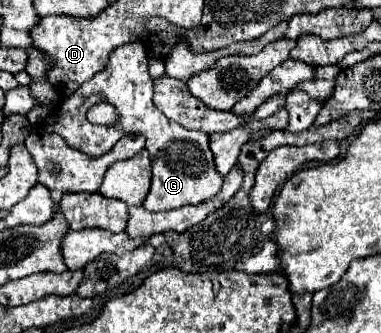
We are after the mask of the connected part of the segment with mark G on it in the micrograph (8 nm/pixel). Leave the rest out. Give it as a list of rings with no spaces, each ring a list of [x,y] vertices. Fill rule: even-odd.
[[[142,42],[118,46],[110,54],[106,68],[96,72],[92,80],[84,82],[70,98],[64,98],[56,112],[44,120],[44,126],[90,158],[106,154],[124,134],[142,134],[146,138],[146,150],[152,158],[152,188],[144,200],[144,208],[150,212],[166,212],[208,200],[220,192],[224,182],[224,176],[216,170],[214,164],[214,154],[208,146],[208,134],[186,130],[180,124],[170,122],[152,104],[152,78]],[[98,102],[110,102],[116,106],[120,122],[114,126],[90,124],[86,120],[86,110]]]

